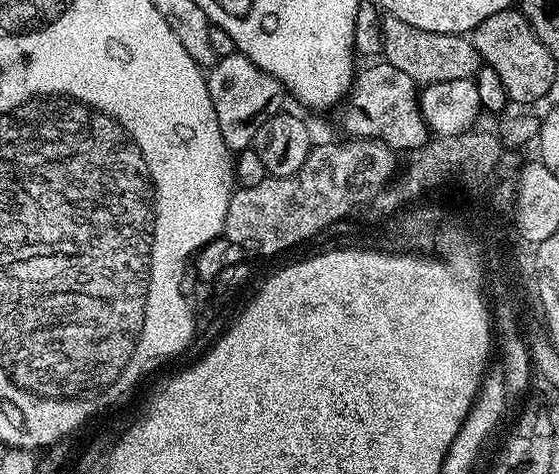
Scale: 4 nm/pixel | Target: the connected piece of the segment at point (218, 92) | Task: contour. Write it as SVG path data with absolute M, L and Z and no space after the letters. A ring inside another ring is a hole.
M222 55L207 72L210 101L214 101L214 114L218 116L218 129L222 129L222 141L233 153L252 146L258 129L270 117L281 114L280 107L286 100L284 87L270 73L258 69L245 55Z

